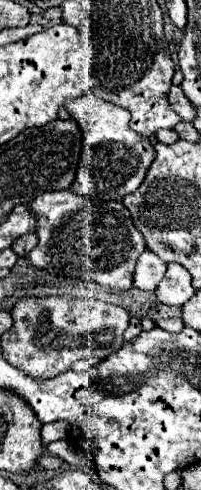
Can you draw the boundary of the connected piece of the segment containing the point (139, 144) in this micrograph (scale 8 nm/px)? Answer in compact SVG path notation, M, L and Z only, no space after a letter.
M93 93L81 95L77 99L69 99L65 103L71 117L83 129L83 141L89 147L101 149L83 149L81 165L77 177L71 185L71 191L81 197L97 197L103 201L121 201L125 195L135 191L155 159L155 149L147 137L135 133L129 127L129 113L123 107L107 103Z

